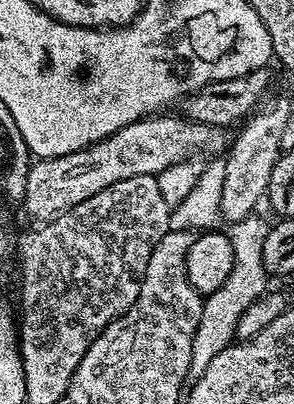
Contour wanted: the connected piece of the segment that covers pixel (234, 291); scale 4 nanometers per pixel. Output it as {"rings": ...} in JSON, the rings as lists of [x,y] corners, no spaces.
{"rings":[[[253,214],[235,221],[232,229],[227,229],[230,246],[234,246],[234,267],[230,270],[230,278],[222,282],[218,290],[207,293],[203,297],[202,318],[198,322],[198,330],[194,330],[194,346],[190,358],[190,373],[193,377],[200,376],[210,362],[214,362],[214,354],[226,350],[236,340],[238,318],[254,301],[269,291],[270,273],[262,260],[262,248],[269,230],[269,221],[264,221],[260,214]]]}

